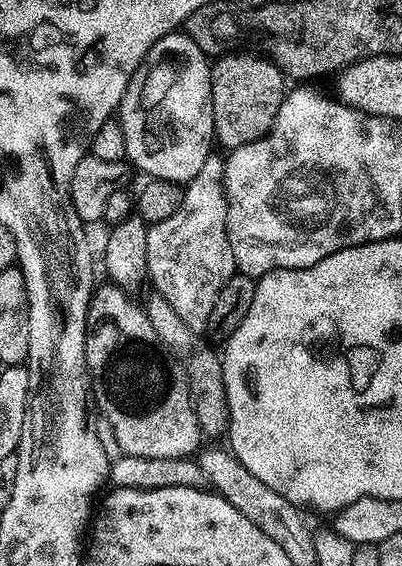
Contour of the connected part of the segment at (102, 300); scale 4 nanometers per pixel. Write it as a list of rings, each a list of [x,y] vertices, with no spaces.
[[[105,282],[105,285],[98,287],[94,291],[93,299],[89,304],[89,313],[87,314],[86,322],[86,362],[89,367],[89,379],[91,381],[91,396],[95,401],[95,408],[105,415],[104,419],[111,426],[111,430],[115,434],[115,438],[119,442],[122,453],[124,455],[138,455],[142,458],[175,458],[183,459],[192,457],[194,453],[202,447],[203,435],[200,424],[196,420],[195,410],[193,409],[192,396],[188,390],[187,374],[184,373],[184,368],[180,362],[173,356],[169,348],[165,347],[159,338],[159,334],[155,332],[155,327],[151,326],[148,321],[146,309],[136,304],[134,297],[126,293],[123,289],[117,288],[116,285]]]

